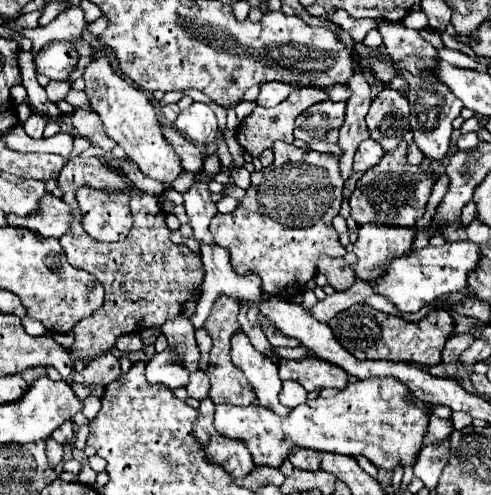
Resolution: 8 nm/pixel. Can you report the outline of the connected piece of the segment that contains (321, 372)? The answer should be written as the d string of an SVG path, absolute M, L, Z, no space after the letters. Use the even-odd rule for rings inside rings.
M308 357L308 359L278 359L278 371L282 381L298 381L306 391L316 391L316 389L326 389L326 387L336 387L344 389L348 381L348 373L344 369L322 361L318 357Z

